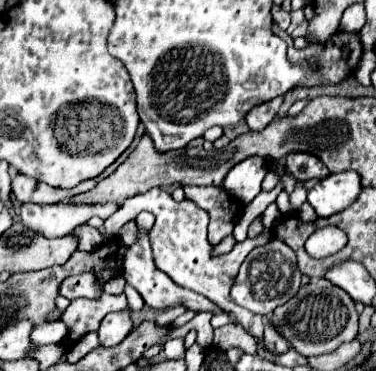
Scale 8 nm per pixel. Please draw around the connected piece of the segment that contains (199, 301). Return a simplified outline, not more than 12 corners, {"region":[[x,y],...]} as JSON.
{"region":[[152,213],[136,217],[140,239],[124,259],[124,279],[148,307],[186,305],[224,313],[154,265],[148,231]]}

